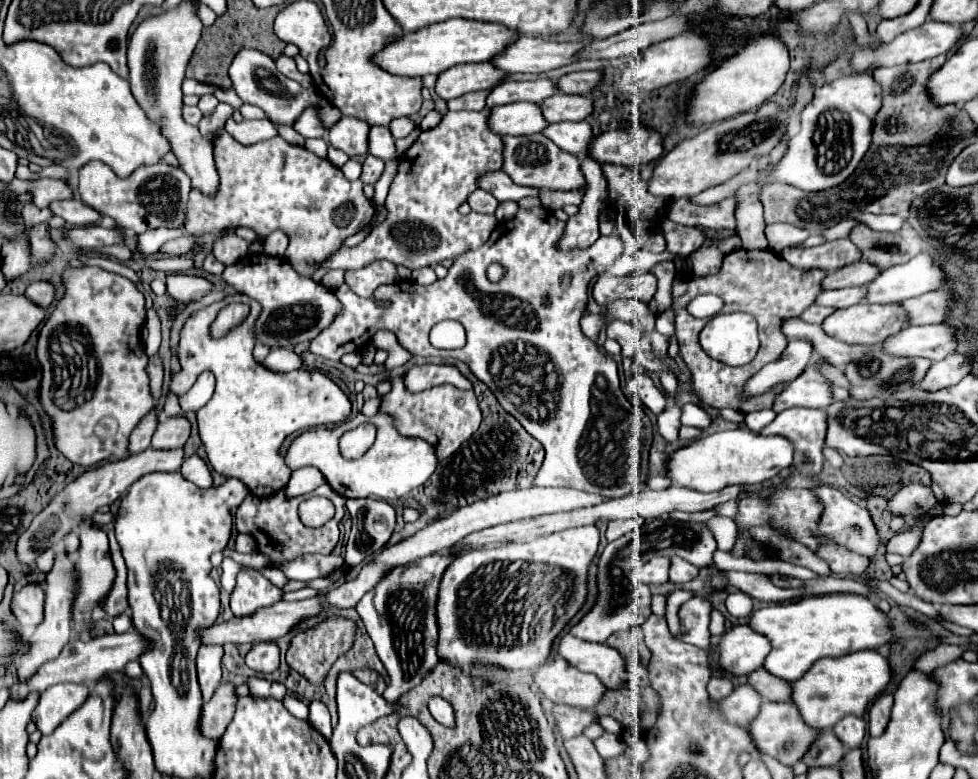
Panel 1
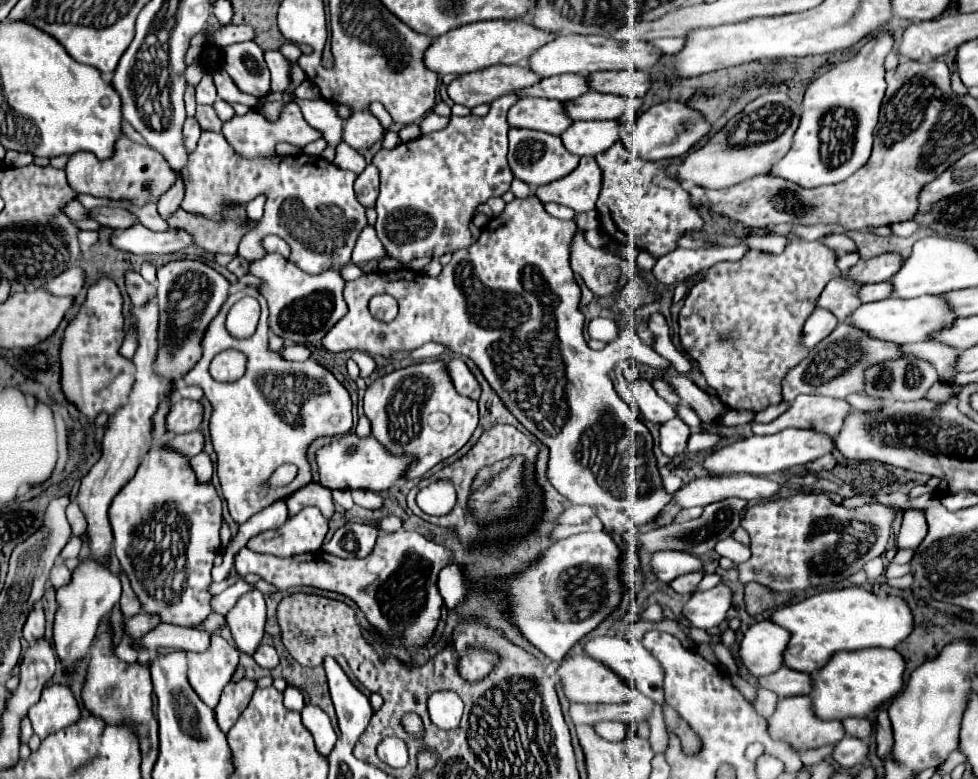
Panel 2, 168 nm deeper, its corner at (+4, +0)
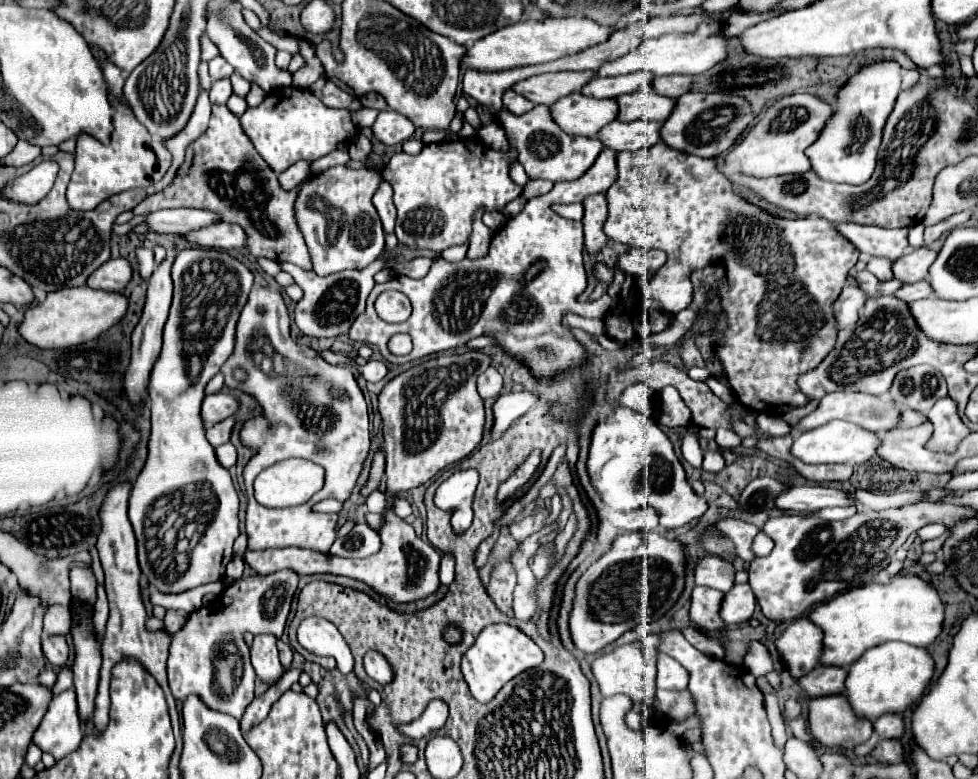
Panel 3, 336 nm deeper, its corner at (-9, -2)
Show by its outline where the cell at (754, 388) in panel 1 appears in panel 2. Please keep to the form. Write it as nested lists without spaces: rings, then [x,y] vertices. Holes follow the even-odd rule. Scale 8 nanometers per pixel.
[[[815,307],[815,311],[809,315],[805,327],[803,327],[803,337],[801,343],[805,347],[815,347],[819,341],[823,341],[835,327],[837,327],[839,319],[823,307]]]

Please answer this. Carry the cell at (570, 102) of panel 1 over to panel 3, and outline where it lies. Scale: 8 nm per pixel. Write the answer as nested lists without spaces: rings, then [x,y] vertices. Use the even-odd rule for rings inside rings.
[[[634,91],[616,97],[618,101],[618,119],[620,121],[666,121],[670,111],[674,111],[674,99],[656,95],[654,91]]]

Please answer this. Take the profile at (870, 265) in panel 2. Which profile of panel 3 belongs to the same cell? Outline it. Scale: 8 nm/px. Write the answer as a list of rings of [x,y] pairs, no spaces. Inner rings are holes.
[[[914,249],[908,255],[902,255],[892,263],[894,279],[902,283],[916,283],[926,279],[928,267],[934,263],[936,253],[930,249]]]

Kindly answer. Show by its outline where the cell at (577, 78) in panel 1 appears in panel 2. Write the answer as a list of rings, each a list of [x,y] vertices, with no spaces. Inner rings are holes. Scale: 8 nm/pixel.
[[[603,71],[589,75],[591,89],[601,93],[613,93],[621,97],[645,97],[651,87],[651,77],[645,71]]]

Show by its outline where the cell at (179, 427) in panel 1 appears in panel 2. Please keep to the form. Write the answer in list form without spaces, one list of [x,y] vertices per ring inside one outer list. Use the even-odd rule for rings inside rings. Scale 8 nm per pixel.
[[[177,399],[167,415],[169,433],[189,433],[199,429],[203,421],[203,405],[193,399]]]

